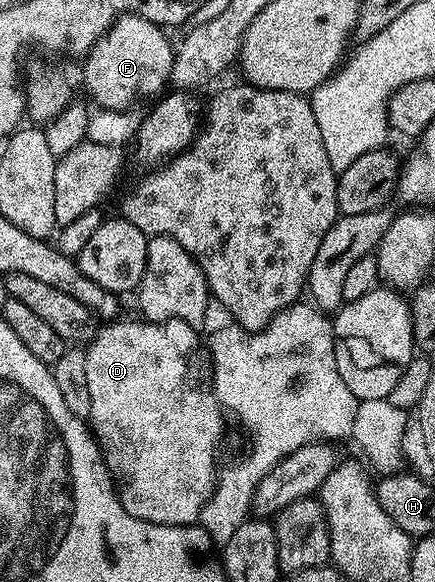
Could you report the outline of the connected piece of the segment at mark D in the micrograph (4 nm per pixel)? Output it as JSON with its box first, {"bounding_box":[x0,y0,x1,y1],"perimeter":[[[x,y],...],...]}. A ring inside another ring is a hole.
{"bounding_box":[84,318,226,526],"perimeter":[[[118,318],[106,323],[93,337],[88,347],[84,349],[85,361],[87,362],[87,390],[91,393],[91,410],[89,411],[88,423],[91,425],[93,438],[101,448],[101,457],[105,459],[105,465],[112,475],[117,495],[121,497],[123,502],[123,510],[127,510],[127,514],[152,524],[179,524],[182,526],[197,524],[200,521],[203,506],[213,496],[213,489],[217,487],[219,475],[217,447],[220,446],[221,435],[225,432],[226,417],[223,415],[223,409],[217,403],[217,398],[212,391],[206,385],[204,388],[193,377],[193,372],[189,369],[184,354],[173,345],[172,338],[164,332],[166,329],[162,325],[150,324],[141,318],[136,318],[137,320],[125,319]]]}

